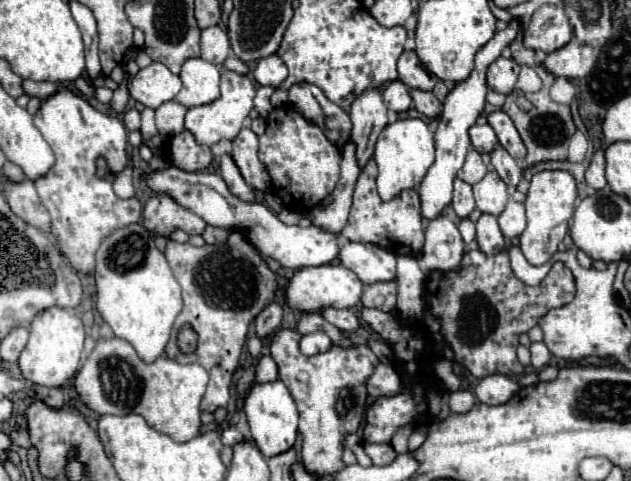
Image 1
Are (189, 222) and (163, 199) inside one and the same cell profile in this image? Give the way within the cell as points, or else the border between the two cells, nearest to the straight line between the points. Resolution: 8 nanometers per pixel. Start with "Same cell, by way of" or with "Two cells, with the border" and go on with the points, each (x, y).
Same cell, by way of (174, 215)

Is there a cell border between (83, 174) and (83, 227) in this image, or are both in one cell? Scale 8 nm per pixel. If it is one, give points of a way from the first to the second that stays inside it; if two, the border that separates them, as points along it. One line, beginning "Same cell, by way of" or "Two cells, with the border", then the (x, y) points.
Same cell, by way of (72, 213)

